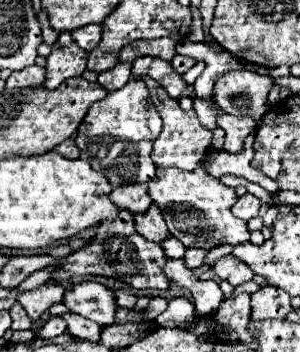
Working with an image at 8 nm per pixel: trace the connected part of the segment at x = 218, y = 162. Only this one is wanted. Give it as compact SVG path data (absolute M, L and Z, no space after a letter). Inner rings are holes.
M250 134L246 138L244 152L240 152L240 154L222 154L222 152L218 152L218 154L214 154L206 164L206 172L210 172L210 176L216 176L216 178L222 178L224 174L244 176L246 180L260 184L268 192L280 192L280 188L270 178L266 178L264 174L258 174L252 168L252 164L250 164L252 156L254 156L252 144L254 144L254 134Z

